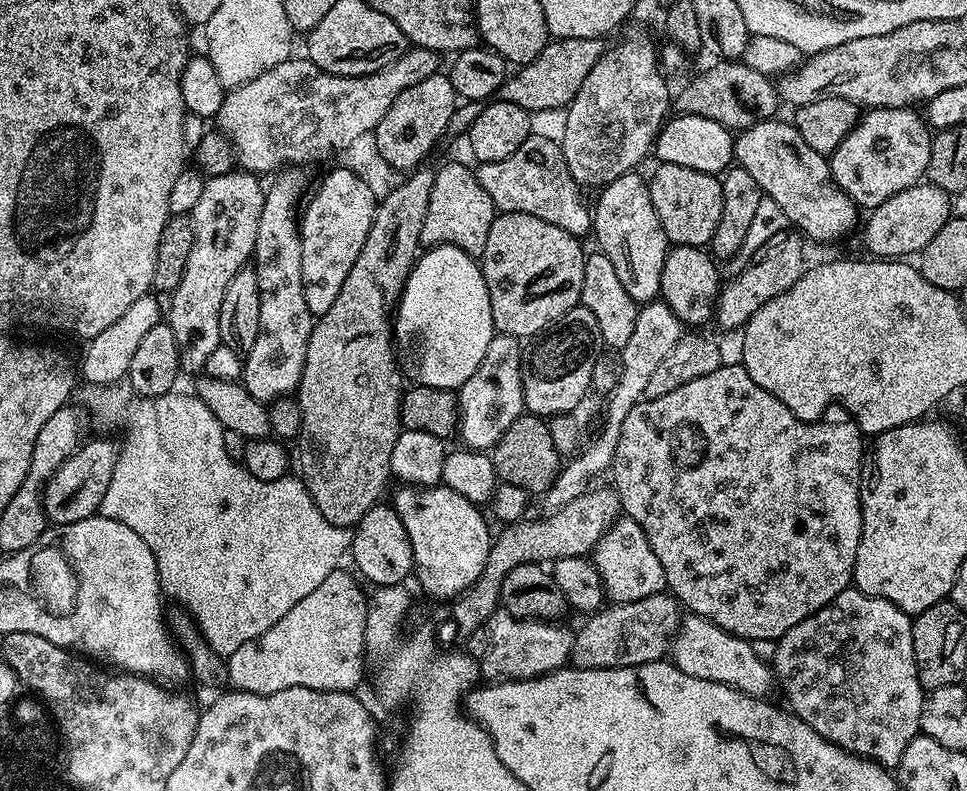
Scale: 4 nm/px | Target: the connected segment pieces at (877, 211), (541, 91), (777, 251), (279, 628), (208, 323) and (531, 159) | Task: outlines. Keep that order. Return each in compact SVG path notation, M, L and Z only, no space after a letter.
M921 182L894 194L894 198L886 198L876 208L867 213L868 221L864 224L865 253L876 258L912 258L920 253L942 230L942 226L949 220L949 193L943 192L938 186Z
M570 38L569 40L553 39L531 62L521 65L516 73L504 80L499 87L496 98L500 101L514 102L529 113L552 112L555 108L567 109L573 98L582 90L586 74L594 70L597 62L604 57L605 41L601 38Z
M795 230L774 234L774 238L770 238L764 248L758 250L756 256L736 272L737 276L721 287L716 300L715 323L720 323L724 330L743 329L753 314L770 302L770 298L790 290L790 286L794 286L794 282L798 282L798 278L802 278L806 271L804 244L805 237Z
M337 570L332 572L330 578L326 578L326 582L322 582L322 586L318 586L318 590L314 590L314 594L306 594L306 598L302 598L302 602L298 602L298 606L292 607L290 614L285 614L283 618L278 618L278 622L274 622L274 626L270 626L270 630L266 630L266 634L262 634L250 642L238 646L238 650L234 650L234 654L227 657L226 677L228 676L229 682L232 683L229 685L231 685L235 691L249 692L250 694L278 694L278 690L286 690L294 686L313 688L314 690L326 690L327 692L352 692L356 690L356 687L360 684L360 679L364 676L364 656L366 657L364 643L366 642L368 596L366 592L360 589L361 581L357 579L351 571L349 571L350 573L344 571L345 570Z
M233 170L212 179L205 179L202 198L190 213L194 226L194 250L186 262L182 282L171 293L166 322L174 331L183 373L203 371L211 351L220 345L219 315L223 295L238 270L253 259L258 238L258 218L262 218L265 185L259 175Z
M530 135L522 146L518 146L518 150L514 150L514 154L510 154L510 158L480 164L475 173L478 182L482 182L482 190L490 194L497 213L534 214L534 218L542 218L542 222L550 222L577 238L584 238L592 232L593 209L584 205L580 197L581 185L573 180L566 158L555 139Z

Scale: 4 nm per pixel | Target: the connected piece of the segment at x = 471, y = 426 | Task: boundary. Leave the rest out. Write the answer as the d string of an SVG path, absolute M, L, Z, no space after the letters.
M503 334L493 335L490 346L486 346L486 358L478 362L478 370L466 378L458 390L460 422L458 436L463 447L473 450L491 450L510 424L525 411L520 353L522 344L517 337Z

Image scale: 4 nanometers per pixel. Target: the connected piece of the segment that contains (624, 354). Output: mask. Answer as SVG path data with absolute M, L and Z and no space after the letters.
M657 298L641 307L636 314L634 322L634 334L630 334L630 342L619 349L618 357L622 363L621 377L617 384L607 393L608 405L604 408L604 425L597 436L587 437L586 443L575 456L571 457L556 474L556 480L552 486L542 493L545 513L557 512L566 502L574 502L583 492L593 487L595 476L600 476L609 471L614 458L614 450L618 446L618 434L622 434L622 422L626 422L626 414L634 410L638 401L645 399L644 391L650 382L658 362L674 350L682 335L682 325L679 318L670 310L670 306L663 299Z

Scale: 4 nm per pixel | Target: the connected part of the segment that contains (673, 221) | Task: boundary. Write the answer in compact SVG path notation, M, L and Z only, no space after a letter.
M660 164L657 169L648 180L648 189L669 241L673 245L685 244L695 248L711 245L714 230L718 230L718 218L722 218L721 177L702 170L690 170L690 166Z

